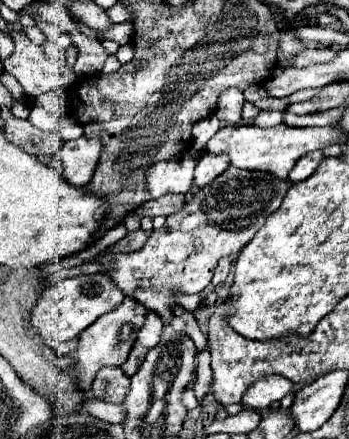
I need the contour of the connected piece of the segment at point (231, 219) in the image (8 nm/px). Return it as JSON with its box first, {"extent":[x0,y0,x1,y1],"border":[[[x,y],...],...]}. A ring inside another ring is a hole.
{"extent":[97,167,289,325],"border":[[[229,167],[213,183],[199,189],[181,211],[169,215],[165,227],[153,231],[139,251],[105,253],[97,261],[123,295],[131,291],[133,299],[157,313],[163,325],[171,325],[175,317],[171,307],[177,305],[177,297],[201,293],[211,283],[217,261],[223,255],[239,253],[253,239],[265,219],[281,205],[289,185],[271,173]]]}

